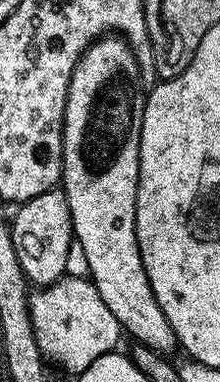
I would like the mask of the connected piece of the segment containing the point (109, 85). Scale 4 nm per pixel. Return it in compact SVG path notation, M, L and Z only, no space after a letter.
M107 35L99 41L93 41L84 51L84 55L76 63L72 71L72 79L68 83L68 99L64 111L64 123L62 124L62 180L60 188L65 193L74 224L74 239L77 245L84 247L84 255L88 258L88 278L100 293L105 306L114 314L119 321L121 332L126 337L135 337L137 344L145 345L147 349L154 350L159 355L173 354L176 349L176 340L172 331L172 323L168 315L164 315L162 305L154 294L154 282L148 279L146 274L146 258L140 255L140 247L136 239L136 191L138 190L138 168L140 167L140 127L144 119L144 107L146 106L146 93L142 89L144 74L138 67L138 55L130 48L126 38L121 35Z

